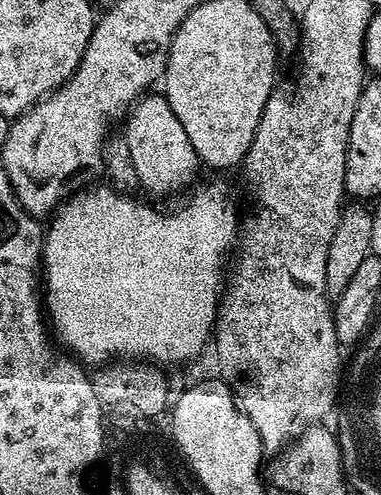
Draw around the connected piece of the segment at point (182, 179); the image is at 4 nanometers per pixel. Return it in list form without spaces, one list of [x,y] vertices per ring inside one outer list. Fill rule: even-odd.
[[[149,92],[132,106],[127,121],[128,126],[122,129],[122,136],[130,147],[139,188],[156,197],[168,197],[179,189],[187,190],[193,184],[192,176],[196,168],[201,168],[202,162],[196,156],[194,147],[190,147],[190,138],[186,136],[186,131],[182,131],[178,115],[170,111],[167,99],[159,92]]]

